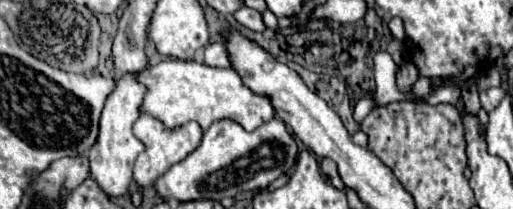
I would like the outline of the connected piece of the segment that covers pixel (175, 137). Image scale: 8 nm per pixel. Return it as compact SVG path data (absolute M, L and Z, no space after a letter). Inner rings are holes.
M140 115L138 121L134 123L134 135L144 143L144 151L138 155L136 165L134 165L134 181L140 189L150 189L154 187L156 179L160 179L172 165L180 163L188 153L192 153L202 139L202 129L196 123L186 123L184 127L168 129L164 127L158 119L150 115Z

